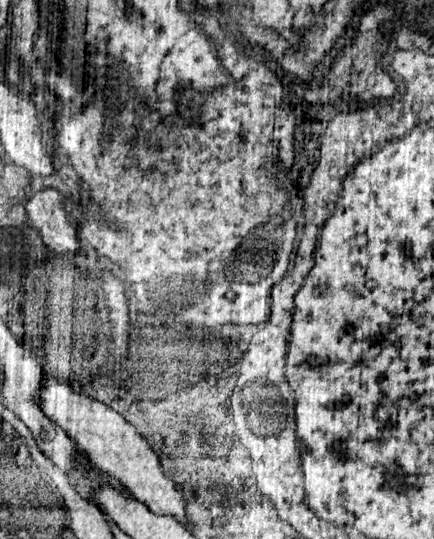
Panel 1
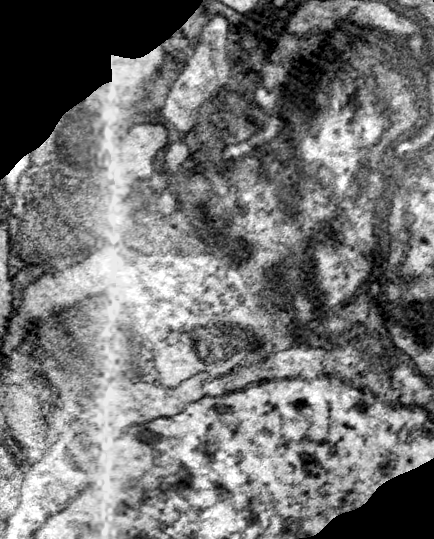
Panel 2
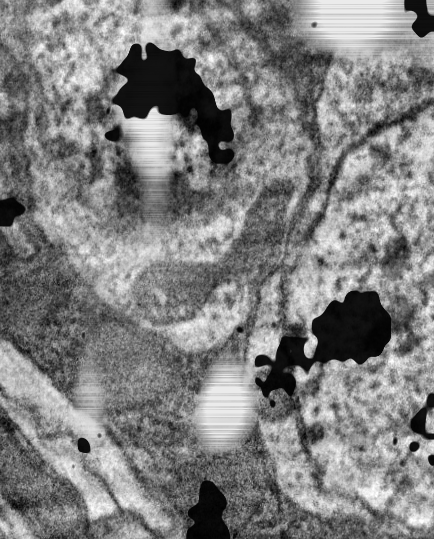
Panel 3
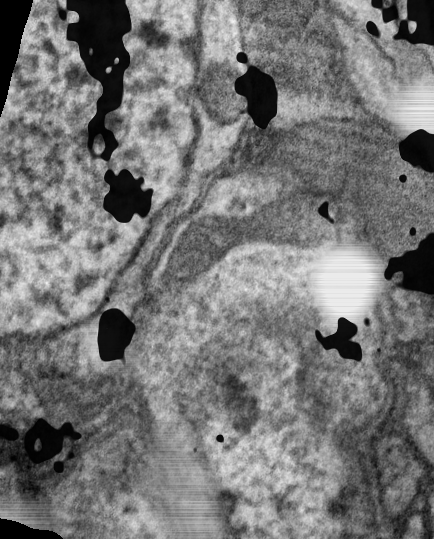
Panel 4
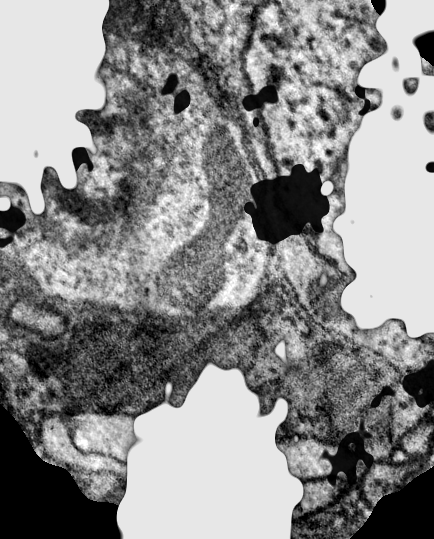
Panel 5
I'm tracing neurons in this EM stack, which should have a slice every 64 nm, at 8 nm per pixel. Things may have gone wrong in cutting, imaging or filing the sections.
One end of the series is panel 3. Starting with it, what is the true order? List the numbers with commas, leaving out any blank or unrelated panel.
3, 5, 4, 1, 2

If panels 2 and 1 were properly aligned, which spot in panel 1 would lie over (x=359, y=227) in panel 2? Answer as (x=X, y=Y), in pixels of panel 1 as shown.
(x=240, y=77)

